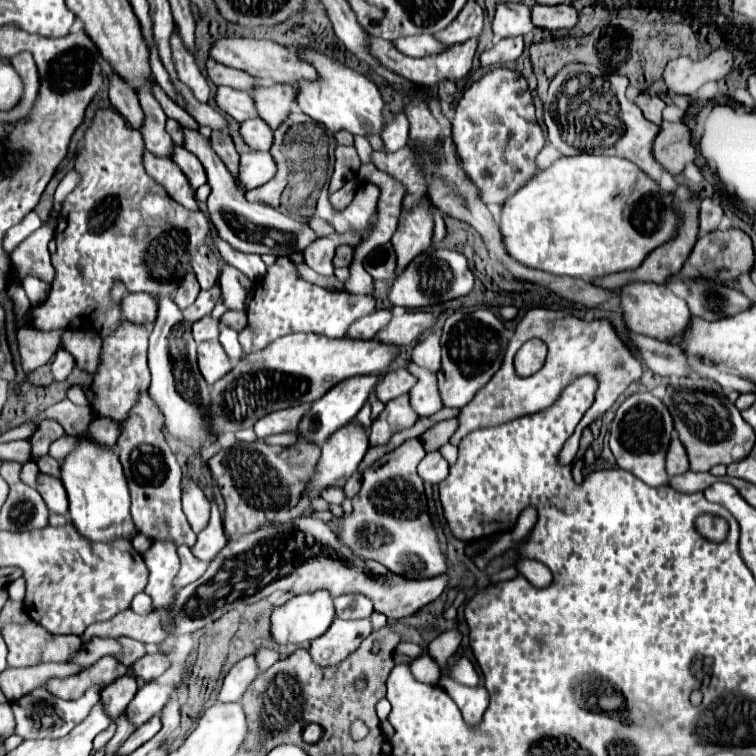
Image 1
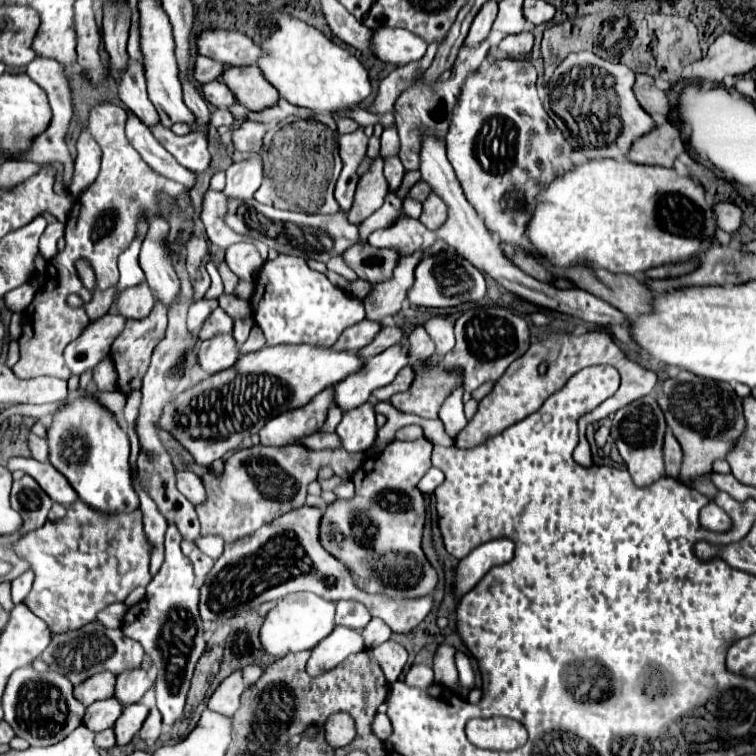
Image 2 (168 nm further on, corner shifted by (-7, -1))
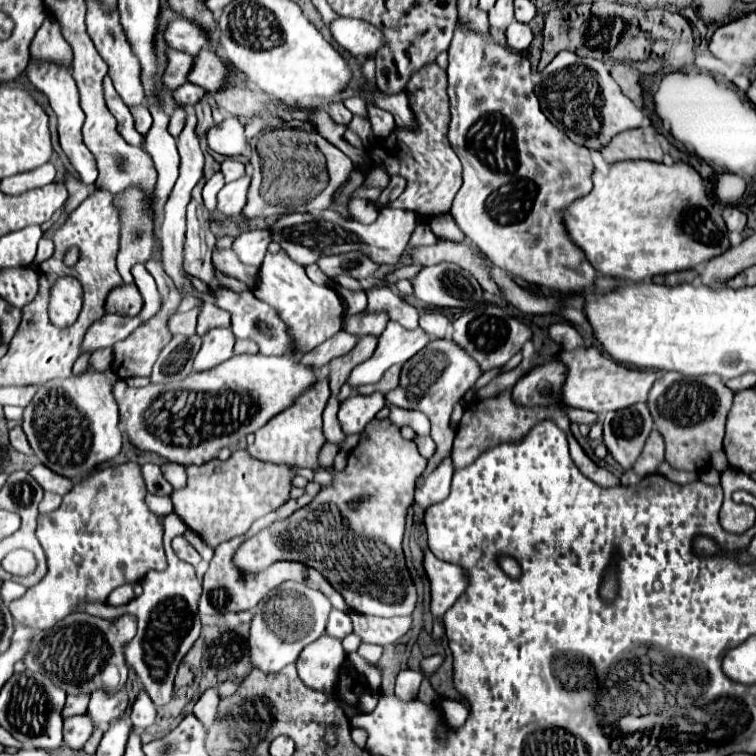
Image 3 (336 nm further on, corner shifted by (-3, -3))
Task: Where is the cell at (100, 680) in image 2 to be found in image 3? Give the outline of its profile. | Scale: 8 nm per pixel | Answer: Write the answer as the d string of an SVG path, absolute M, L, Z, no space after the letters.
M89 694L67 696L67 704L63 708L63 718L75 716L75 714L85 714L87 712L87 700L89 700Z

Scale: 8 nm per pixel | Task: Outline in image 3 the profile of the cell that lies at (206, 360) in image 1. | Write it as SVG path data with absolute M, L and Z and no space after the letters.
M213 328L203 336L203 346L195 358L193 370L205 372L229 360L233 356L233 344L235 344L235 336L229 328Z

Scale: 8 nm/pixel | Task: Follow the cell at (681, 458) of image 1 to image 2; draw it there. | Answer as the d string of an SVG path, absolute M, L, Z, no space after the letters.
M667 430L665 432L665 440L663 440L663 462L665 462L665 474L671 478L679 476L679 466L681 466L681 446L675 440L675 436Z

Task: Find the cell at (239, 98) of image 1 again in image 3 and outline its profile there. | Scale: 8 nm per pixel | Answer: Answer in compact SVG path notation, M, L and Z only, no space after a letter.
M187 82L187 84L183 84L183 86L179 86L175 92L175 100L181 104L181 106L195 106L199 100L203 100L203 96L207 96L207 90L203 90L203 88L199 88L197 84L191 84L191 82Z

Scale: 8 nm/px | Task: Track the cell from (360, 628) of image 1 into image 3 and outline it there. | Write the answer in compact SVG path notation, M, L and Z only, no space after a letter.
M323 634L319 640L315 640L315 644L307 646L299 654L297 672L307 686L329 694L333 692L331 688L335 686L337 682L335 678L345 660L347 660L347 654L341 646L341 640Z

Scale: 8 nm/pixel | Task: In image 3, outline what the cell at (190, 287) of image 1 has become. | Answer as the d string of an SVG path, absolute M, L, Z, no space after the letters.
M203 182L193 190L193 198L187 206L187 238L185 238L185 270L189 276L199 278L205 284L215 282L211 252L217 238L209 226L209 212L201 200Z

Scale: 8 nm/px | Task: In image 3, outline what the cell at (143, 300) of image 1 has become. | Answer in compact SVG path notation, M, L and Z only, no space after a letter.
M123 284L117 286L109 292L107 302L105 302L105 310L107 312L115 312L115 314L123 314L123 316L137 316L137 312L143 308L143 300L141 300L141 292L137 290L135 284Z

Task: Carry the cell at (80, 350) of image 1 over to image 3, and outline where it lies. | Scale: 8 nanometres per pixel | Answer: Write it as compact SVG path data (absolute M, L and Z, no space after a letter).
M287 352L283 356L241 354L219 368L193 372L183 382L129 388L123 380L113 384L121 422L131 442L145 452L155 452L181 466L199 466L213 460L221 448L239 444L273 416L287 410L317 382L317 370L301 364Z

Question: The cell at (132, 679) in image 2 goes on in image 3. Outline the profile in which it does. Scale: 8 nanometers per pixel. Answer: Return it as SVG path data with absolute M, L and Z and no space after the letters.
M103 690L93 692L91 694L91 702L89 702L89 710L87 714L91 714L95 726L107 726L111 720L119 718L129 706L129 692L127 690L119 690L115 694L107 694Z

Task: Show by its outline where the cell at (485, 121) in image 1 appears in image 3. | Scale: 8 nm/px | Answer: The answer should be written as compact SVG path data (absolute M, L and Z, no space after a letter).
M457 24L455 28L455 36L453 42L449 46L449 68L447 68L447 76L449 76L449 102L451 102L451 122L449 122L449 144L453 148L453 152L459 154L461 166L463 166L463 186L459 188L453 206L451 206L451 216L457 222L457 226L463 230L463 234L473 240L473 244L477 244L491 260L493 264L497 264L499 268L511 272L513 276L521 278L523 282L533 282L539 286L547 286L555 292L561 294L569 294L569 292L581 292L585 288L591 288L595 284L595 268L585 260L583 252L579 248L575 248L575 244L569 240L563 224L561 224L561 214L567 208L567 204L571 204L575 198L587 194L593 184L591 184L591 172L593 172L593 162L591 162L591 150L585 146L577 146L573 144L561 130L557 130L547 116L541 112L539 108L539 100L535 98L533 92L533 82L531 82L531 68L529 68L529 60L527 56L523 56L521 52L509 52L499 44L491 44L487 40L483 40L481 36L473 34L473 32L463 32L461 26Z

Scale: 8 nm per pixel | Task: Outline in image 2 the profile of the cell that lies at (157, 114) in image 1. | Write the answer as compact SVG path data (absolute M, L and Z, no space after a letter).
M129 58L127 68L123 70L119 78L119 98L127 108L131 108L147 126L153 126L159 122L159 114L155 106L151 106L147 98L147 86L143 78L143 66Z

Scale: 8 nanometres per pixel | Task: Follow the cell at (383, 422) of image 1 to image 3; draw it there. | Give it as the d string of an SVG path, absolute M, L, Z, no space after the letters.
M431 340L431 344L427 344L427 348L423 348L423 352L417 352L411 360L407 360L407 364L401 370L399 386L385 396L387 402L391 402L393 406L399 406L405 410L419 410L419 412L427 414L431 420L437 452L429 460L427 470L419 478L419 484L439 464L439 460L443 460L443 456L447 456L451 452L455 434L449 428L449 416L453 412L453 404L465 396L465 392L475 384L475 380L479 376L481 376L479 366L459 346L455 346L451 340Z

